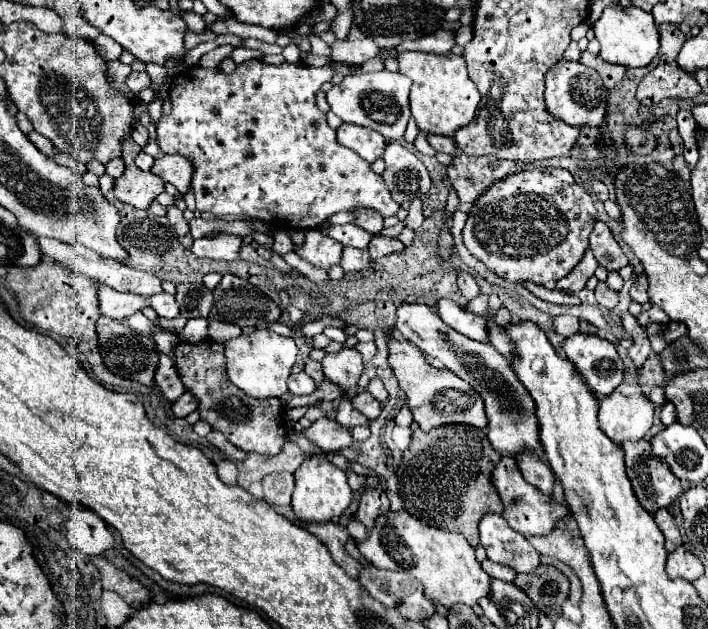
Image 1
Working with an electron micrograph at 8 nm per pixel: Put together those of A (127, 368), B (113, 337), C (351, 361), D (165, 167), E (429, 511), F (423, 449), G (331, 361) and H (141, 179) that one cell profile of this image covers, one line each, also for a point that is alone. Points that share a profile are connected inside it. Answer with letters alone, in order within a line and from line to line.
A B
C G
D
E F
H

